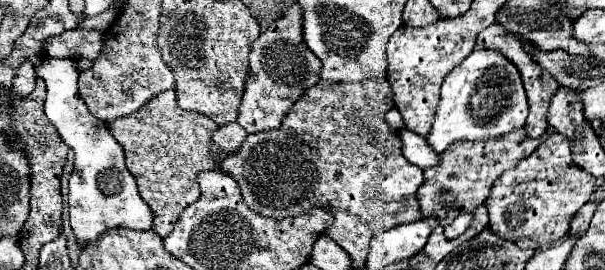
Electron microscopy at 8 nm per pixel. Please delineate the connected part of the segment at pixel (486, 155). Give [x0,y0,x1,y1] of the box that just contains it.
[417,126,557,226]

